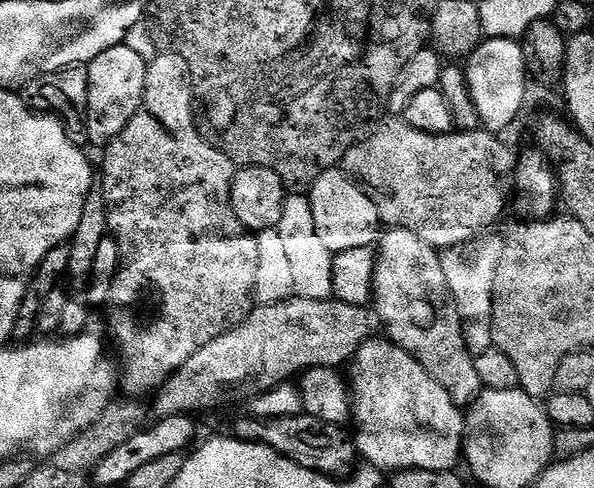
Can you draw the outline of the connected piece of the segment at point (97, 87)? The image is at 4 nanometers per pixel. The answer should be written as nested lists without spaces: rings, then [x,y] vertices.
[[[124,45],[112,47],[99,57],[95,57],[87,65],[89,72],[89,88],[87,89],[87,129],[89,143],[97,146],[98,149],[108,147],[123,129],[135,117],[139,105],[143,101],[145,92],[145,78],[147,77],[147,61],[139,57],[139,53],[127,49]]]

